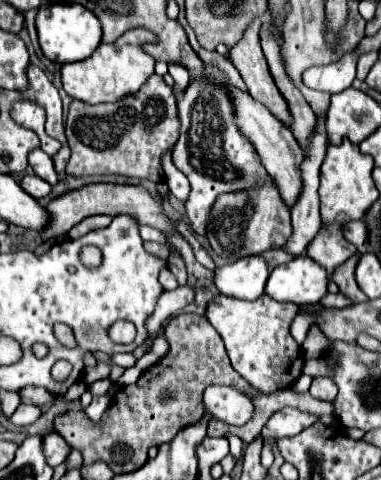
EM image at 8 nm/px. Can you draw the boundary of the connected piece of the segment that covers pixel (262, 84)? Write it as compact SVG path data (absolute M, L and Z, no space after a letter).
M255 18L249 24L249 28L243 32L243 40L239 40L235 48L231 48L229 58L235 64L235 68L241 72L251 98L263 104L285 126L291 126L289 106L281 96L281 92L277 90L273 76L269 74L265 56L261 52L259 26L261 26L261 18Z

